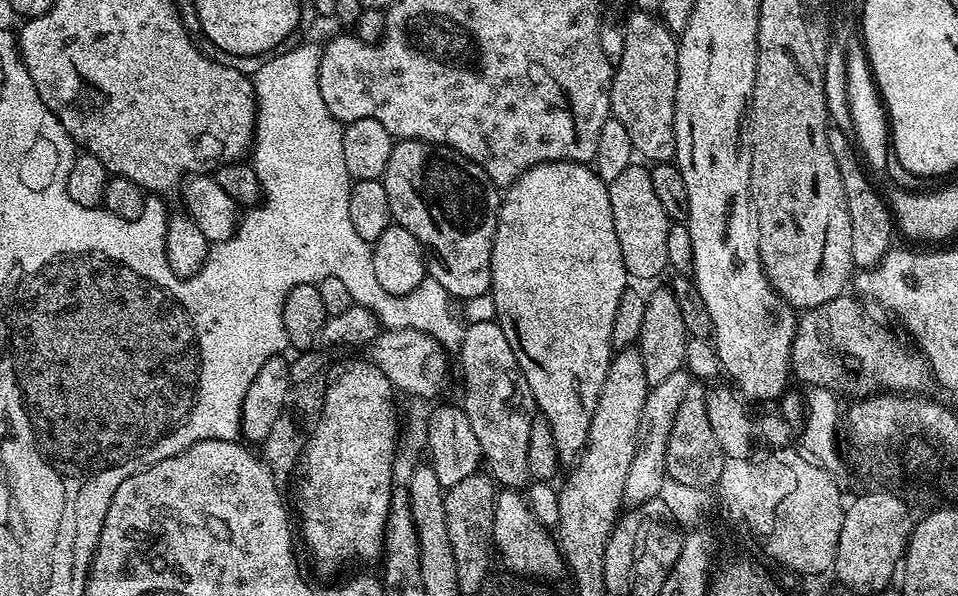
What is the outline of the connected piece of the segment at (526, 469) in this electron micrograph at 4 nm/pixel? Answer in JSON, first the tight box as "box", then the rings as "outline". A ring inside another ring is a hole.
{"box":[458,320,538,489],"outline":[[[495,320],[471,321],[464,329],[458,355],[460,355],[460,372],[464,375],[462,407],[466,418],[470,418],[470,426],[475,436],[478,437],[480,455],[487,471],[501,489],[527,489],[532,480],[529,461],[530,430],[532,423],[538,418],[538,409],[534,402],[534,394],[530,390],[530,382],[526,382],[526,374],[518,366],[518,358],[514,358],[514,350],[510,350],[510,342],[506,342],[502,326]]]}

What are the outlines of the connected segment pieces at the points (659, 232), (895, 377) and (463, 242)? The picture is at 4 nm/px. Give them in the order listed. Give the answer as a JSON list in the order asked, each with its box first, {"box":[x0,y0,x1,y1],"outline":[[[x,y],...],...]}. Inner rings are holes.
[{"box":[607,162,670,280],"outline":[[[633,162],[613,181],[607,183],[610,194],[610,210],[614,210],[614,234],[618,234],[618,246],[622,246],[622,262],[629,277],[636,280],[652,280],[664,272],[670,263],[668,254],[668,225],[670,223],[662,202],[654,194],[650,171],[643,163]]]},{"box":[791,295,934,398],"outline":[[[851,295],[809,308],[797,319],[791,362],[795,379],[797,376],[804,386],[828,388],[837,394],[853,392],[856,398],[881,392],[923,393],[927,389],[924,387],[934,380],[927,360],[915,347],[907,348],[892,333],[879,307]]]},{"box":[382,140,502,302],"outline":[[[396,140],[382,179],[386,198],[390,198],[393,221],[410,230],[410,234],[414,234],[414,238],[418,238],[420,245],[430,253],[431,259],[432,256],[436,259],[427,265],[427,275],[460,302],[489,295],[492,291],[492,247],[502,196],[486,170],[447,146],[429,144],[427,140]]]}]

